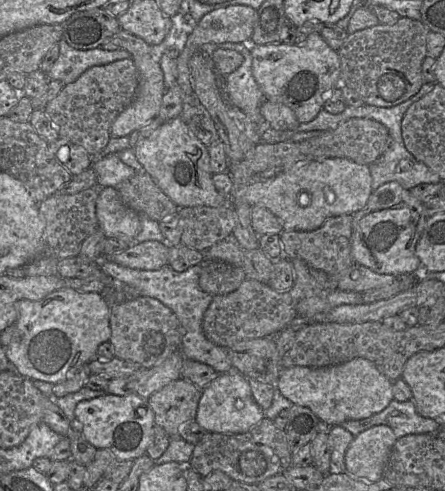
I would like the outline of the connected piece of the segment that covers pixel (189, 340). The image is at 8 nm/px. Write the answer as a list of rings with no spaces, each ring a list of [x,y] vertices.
[[[101,257],[97,260],[101,270],[119,284],[126,284],[137,291],[139,296],[159,300],[169,307],[178,317],[181,324],[181,352],[185,359],[195,360],[215,369],[219,374],[234,369],[229,358],[229,348],[221,347],[207,339],[203,332],[203,316],[213,296],[204,292],[199,285],[202,271],[200,265],[194,265],[183,272],[174,271],[169,265],[159,270],[141,270],[121,266]]]

